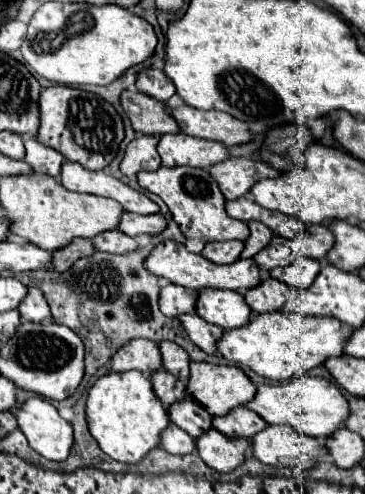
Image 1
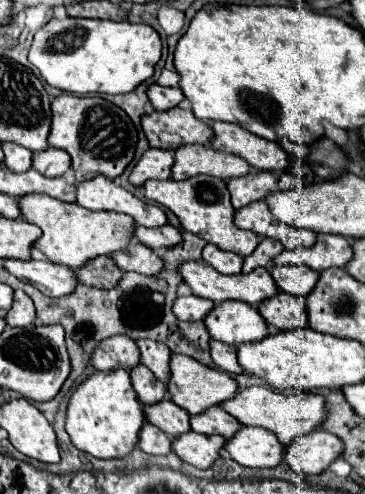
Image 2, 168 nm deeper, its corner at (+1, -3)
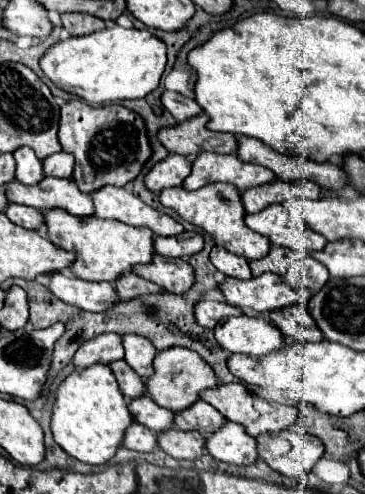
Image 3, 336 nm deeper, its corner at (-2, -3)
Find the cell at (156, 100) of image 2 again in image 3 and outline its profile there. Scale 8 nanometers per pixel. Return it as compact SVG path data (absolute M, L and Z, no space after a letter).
M169 90L163 92L161 102L163 102L163 108L165 108L177 122L185 122L185 120L189 120L191 116L197 116L197 114L203 112L203 108L201 108L195 100L185 98L183 94L177 94L177 92L169 92Z

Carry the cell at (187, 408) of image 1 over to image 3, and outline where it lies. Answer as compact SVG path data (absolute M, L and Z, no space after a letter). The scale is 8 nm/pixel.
M149 396L133 398L127 404L127 408L129 408L129 414L133 416L133 420L137 420L139 424L147 426L149 430L153 430L157 434L169 430L169 426L173 424L173 412L157 406Z

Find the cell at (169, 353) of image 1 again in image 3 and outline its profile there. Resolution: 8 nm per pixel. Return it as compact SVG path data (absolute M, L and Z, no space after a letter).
M125 334L123 348L125 348L125 362L141 378L145 378L145 376L149 376L149 372L153 372L153 356L157 354L157 350L153 348L153 344L149 344L149 340L145 340L143 336L137 336L137 334Z

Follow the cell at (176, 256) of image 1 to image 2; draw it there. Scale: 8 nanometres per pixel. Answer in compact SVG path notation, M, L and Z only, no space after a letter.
M190 260L190 262L182 262L180 266L178 266L178 274L182 276L182 280L184 280L184 284L188 284L190 286L190 290L192 290L192 294L196 294L196 296L200 296L200 298L208 298L208 300L212 300L214 304L220 304L220 302L224 302L224 300L242 300L242 302L246 302L246 304L252 304L252 306L256 306L256 304L260 304L262 300L266 300L266 298L270 298L274 292L278 292L278 288L276 288L276 284L274 284L274 280L272 280L272 276L270 276L270 272L266 270L266 268L256 268L254 272L250 272L250 274L220 274L220 272L216 272L214 268L210 268L208 264L204 264L204 262L196 262L196 260Z

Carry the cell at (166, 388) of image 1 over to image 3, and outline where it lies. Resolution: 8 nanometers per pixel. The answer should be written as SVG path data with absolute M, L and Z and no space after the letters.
M115 360L115 362L109 364L109 368L111 368L111 372L115 374L117 384L119 384L119 388L121 388L121 394L123 394L125 398L131 400L131 398L139 398L139 396L145 394L145 382L143 382L143 378L139 378L139 376L125 364L125 360Z

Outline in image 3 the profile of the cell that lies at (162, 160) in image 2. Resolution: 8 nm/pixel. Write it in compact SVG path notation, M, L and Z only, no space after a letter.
M167 156L163 162L155 164L151 168L151 172L145 176L145 186L159 194L165 188L173 188L173 186L181 186L183 180L189 176L191 172L191 162L185 156Z

